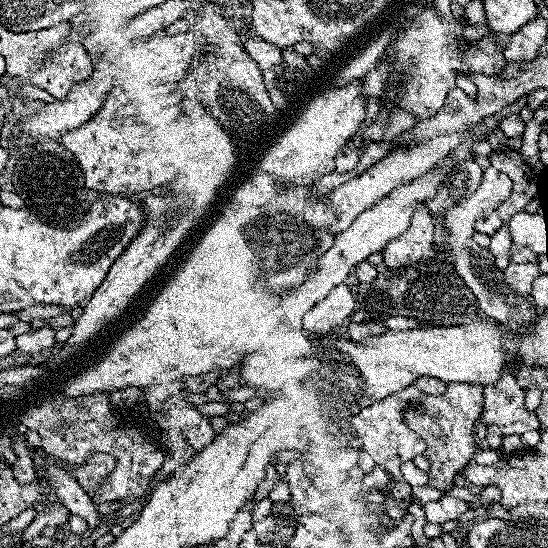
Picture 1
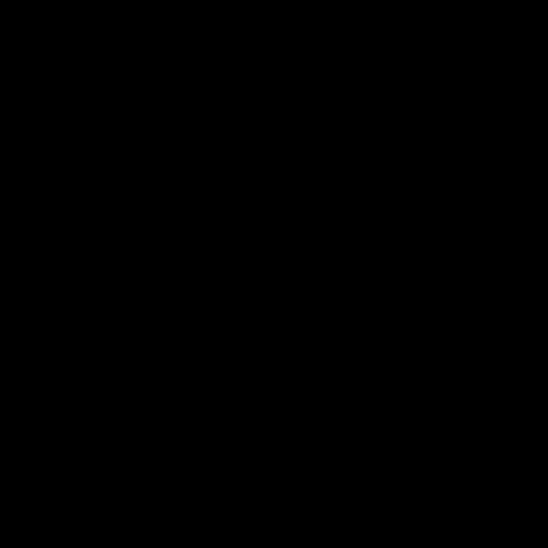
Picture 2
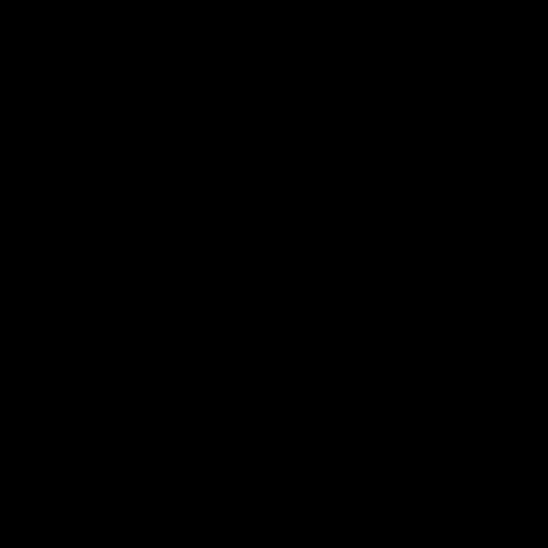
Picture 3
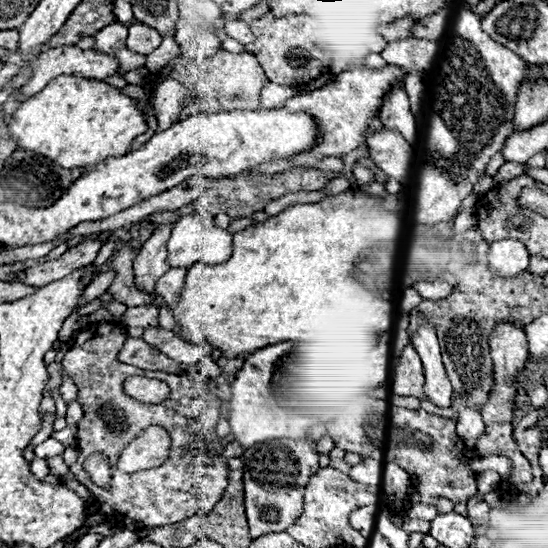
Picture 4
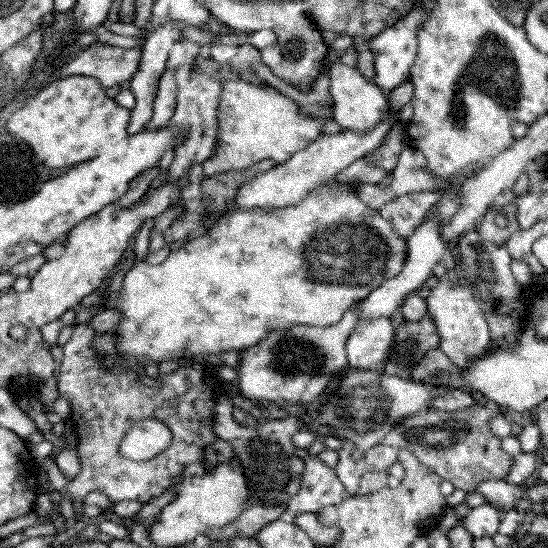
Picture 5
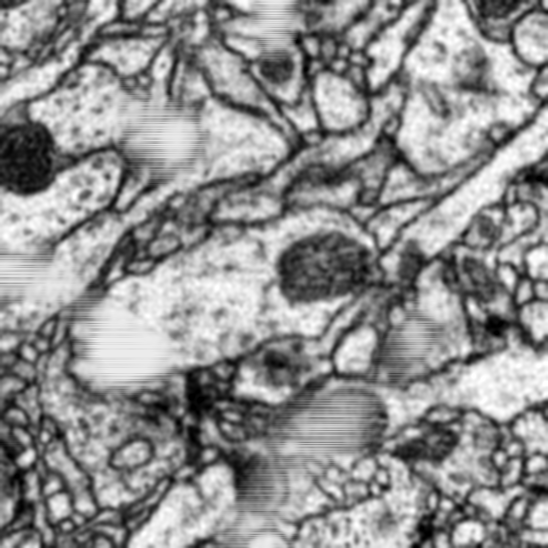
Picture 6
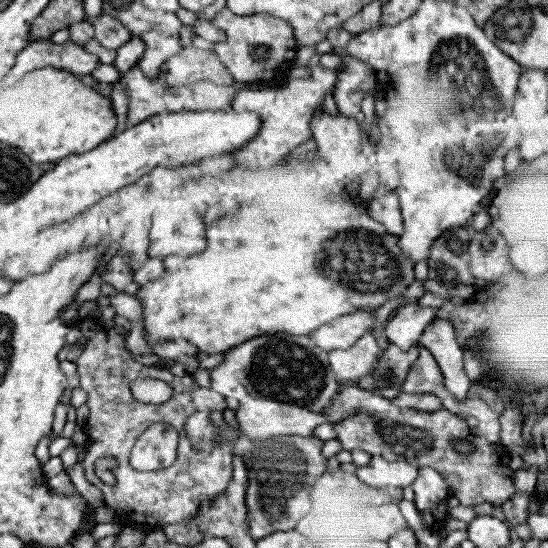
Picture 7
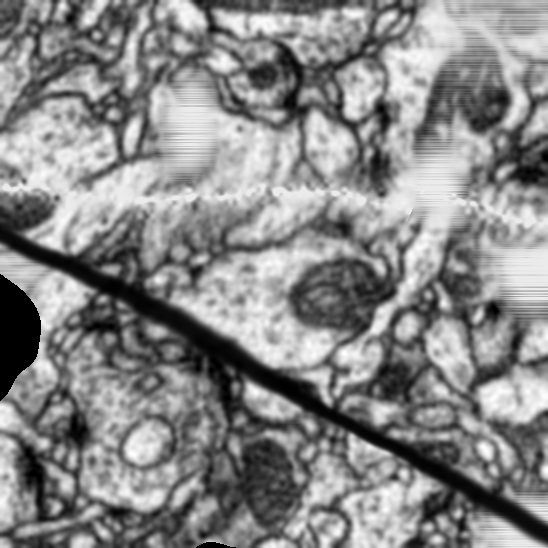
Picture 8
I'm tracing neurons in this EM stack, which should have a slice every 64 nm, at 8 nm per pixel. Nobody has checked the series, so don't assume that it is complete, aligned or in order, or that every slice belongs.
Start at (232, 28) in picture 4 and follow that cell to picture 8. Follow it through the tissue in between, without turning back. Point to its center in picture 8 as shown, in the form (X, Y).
(221, 62)

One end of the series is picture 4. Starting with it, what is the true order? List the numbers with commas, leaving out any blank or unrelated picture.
4, 7, 8, 5, 6, 1

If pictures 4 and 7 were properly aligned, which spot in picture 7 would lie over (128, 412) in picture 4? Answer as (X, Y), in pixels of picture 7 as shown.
(137, 410)

